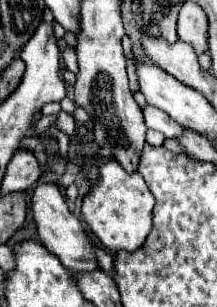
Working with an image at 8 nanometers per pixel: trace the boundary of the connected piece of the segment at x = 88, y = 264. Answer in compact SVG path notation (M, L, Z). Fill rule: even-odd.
M38 184L32 192L30 198L30 208L34 216L34 224L40 236L40 242L72 272L82 272L82 270L94 270L98 266L96 256L92 254L90 244L86 242L84 236L84 224L68 210L66 200L62 198L62 192L58 190L56 184Z

